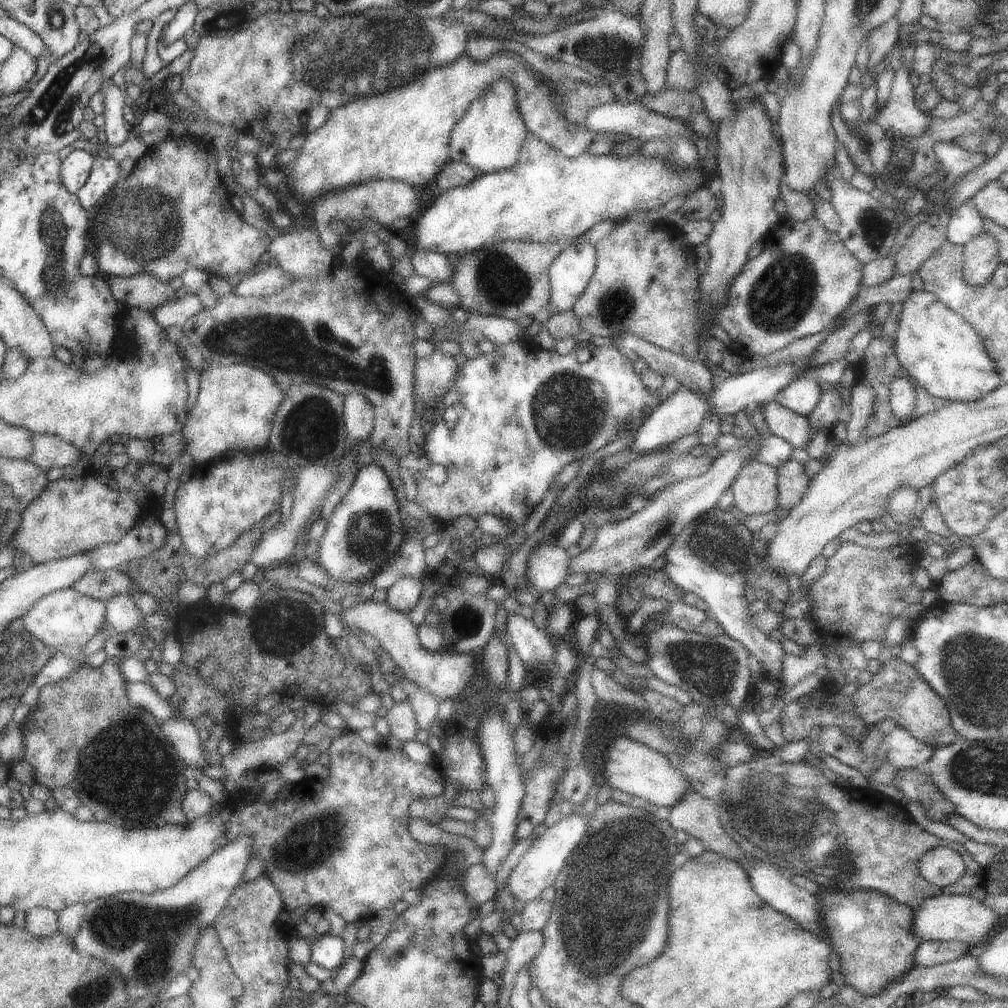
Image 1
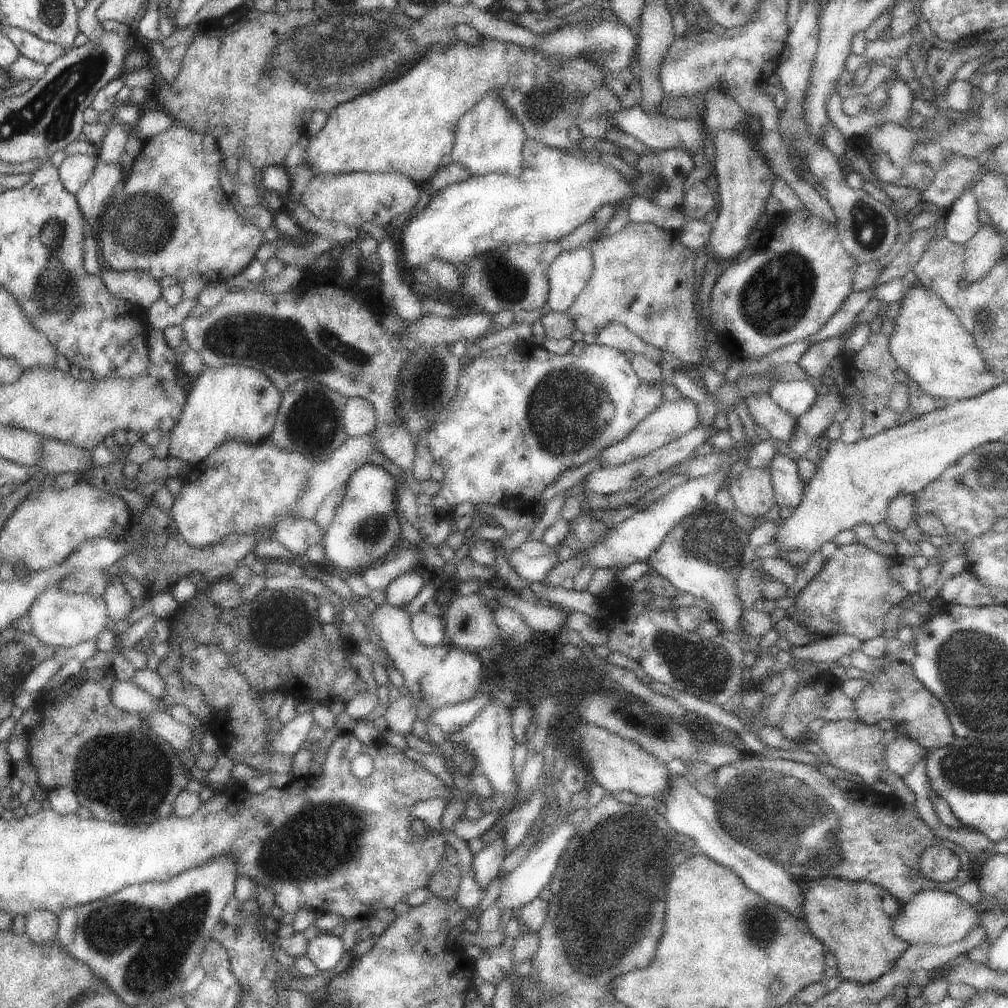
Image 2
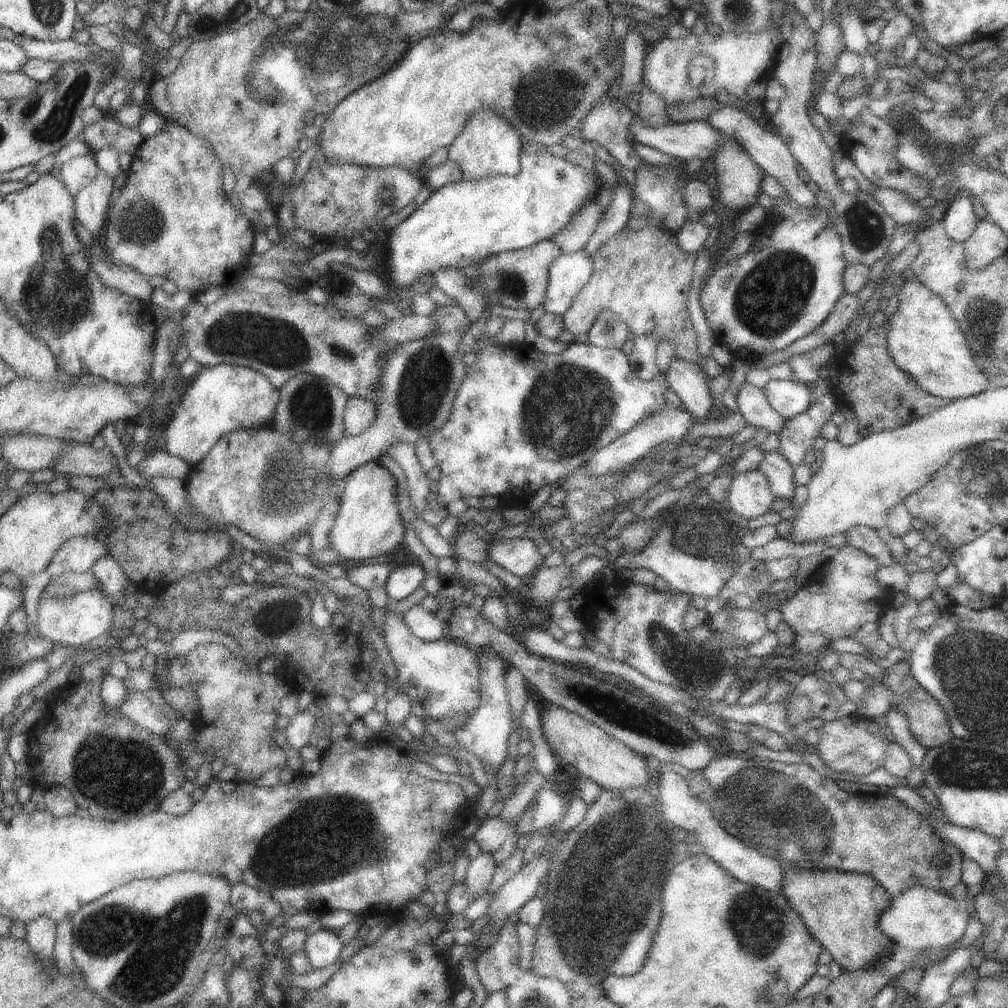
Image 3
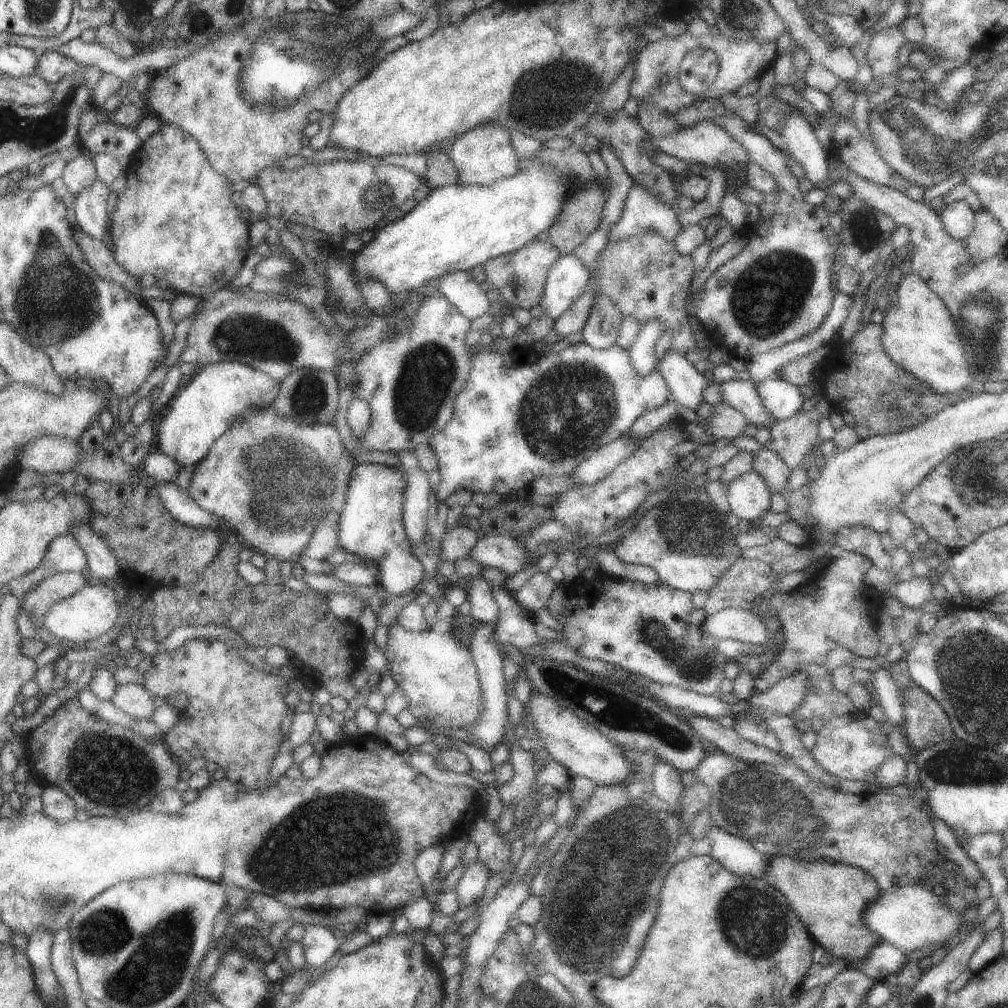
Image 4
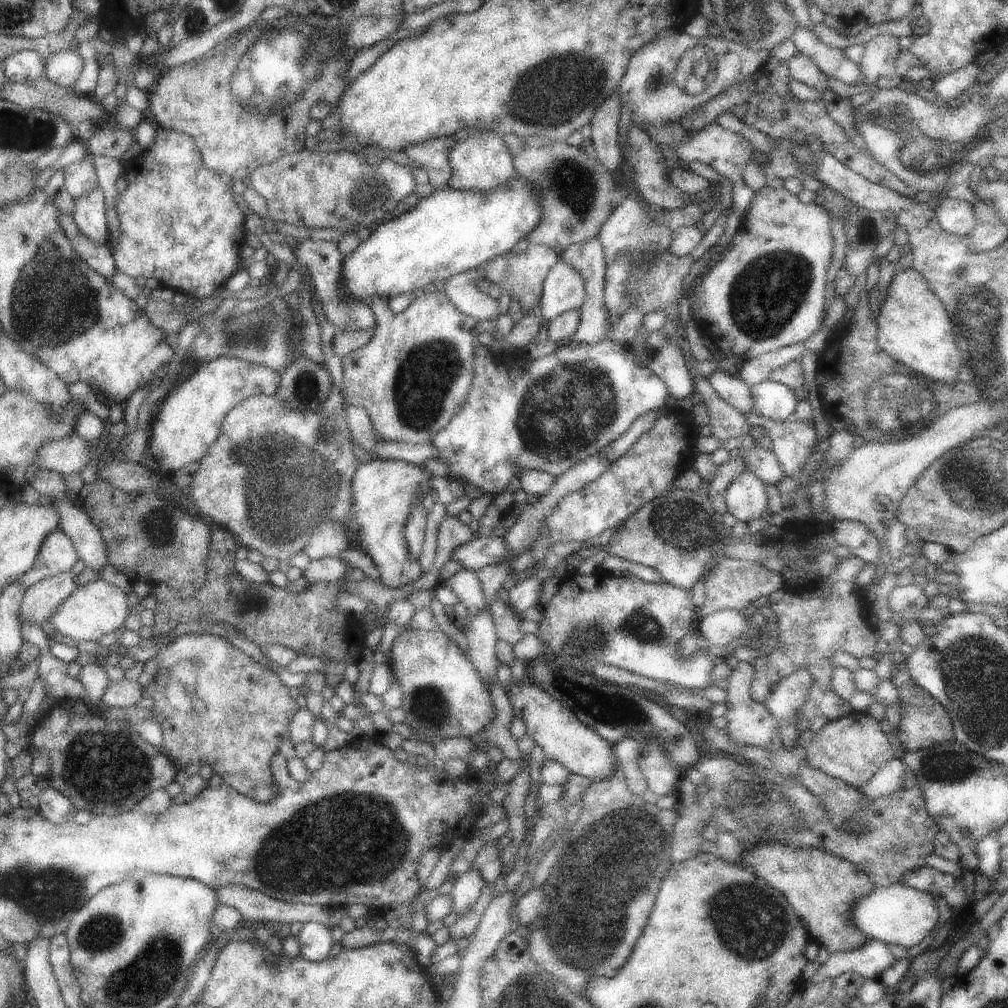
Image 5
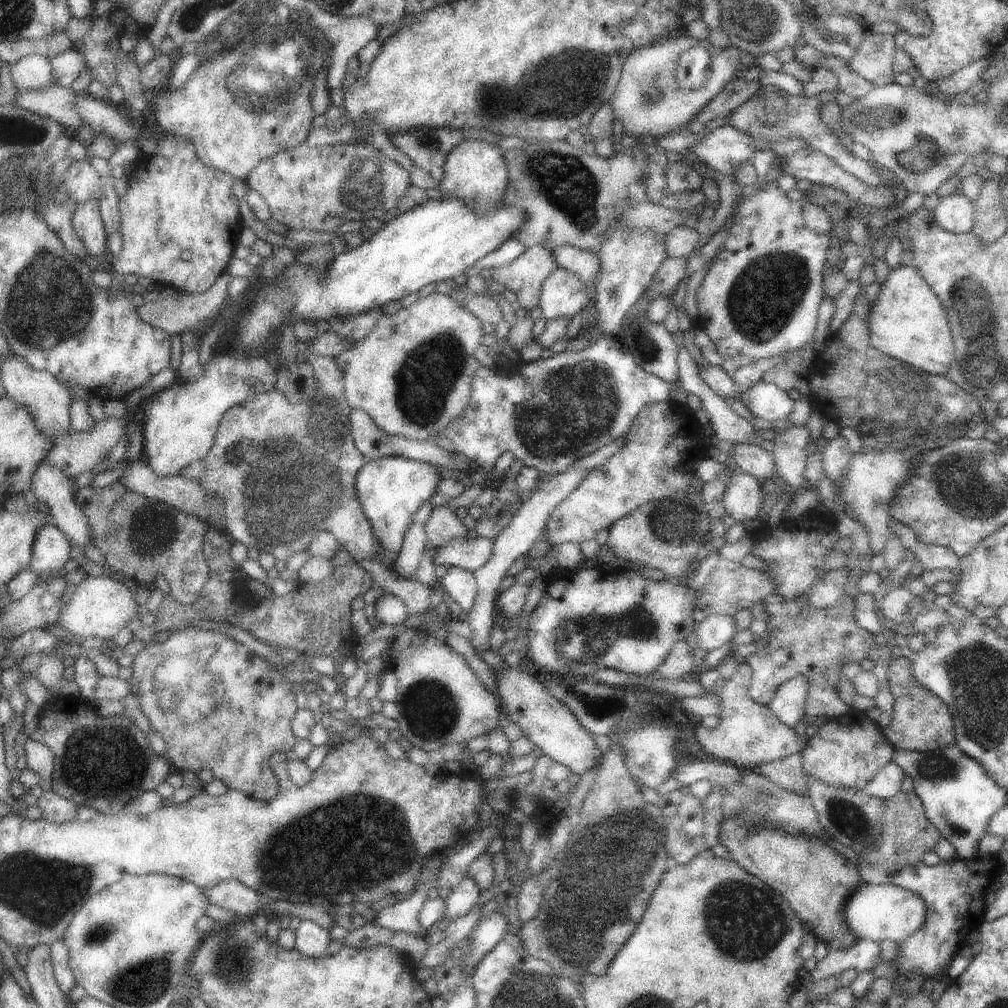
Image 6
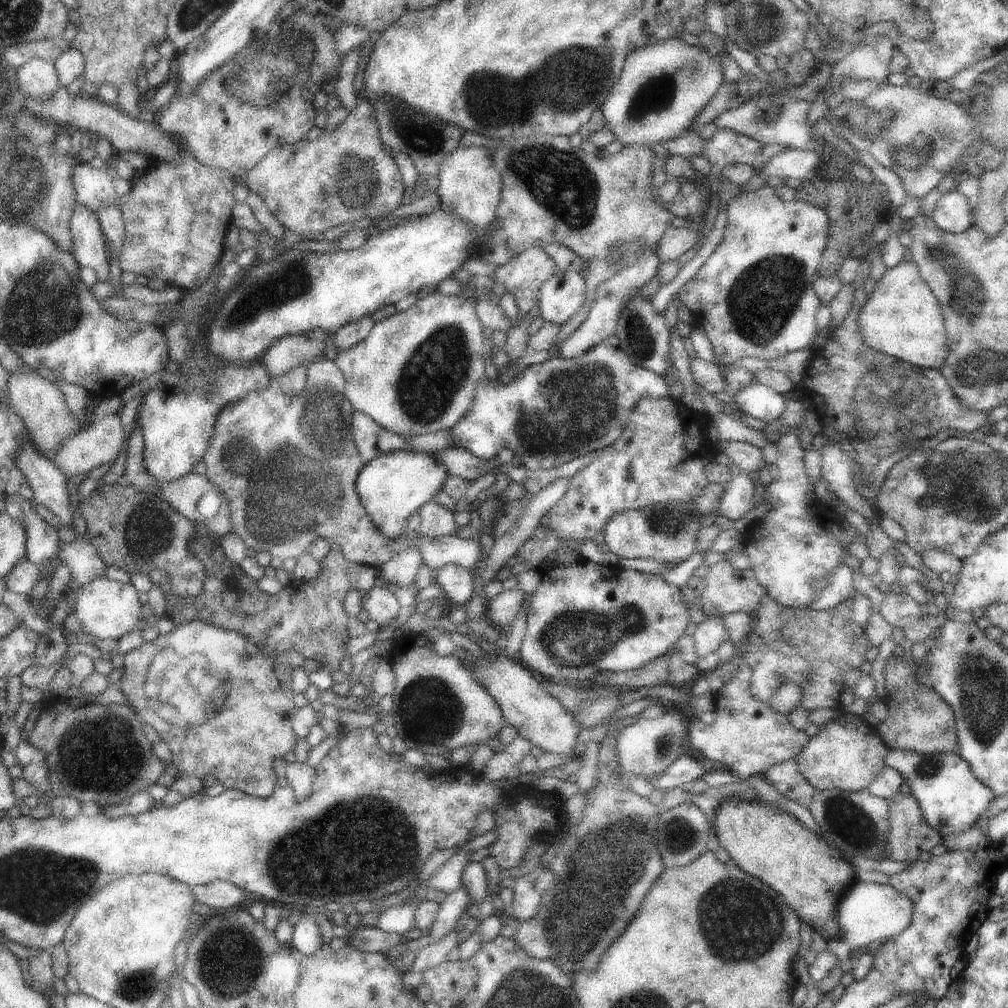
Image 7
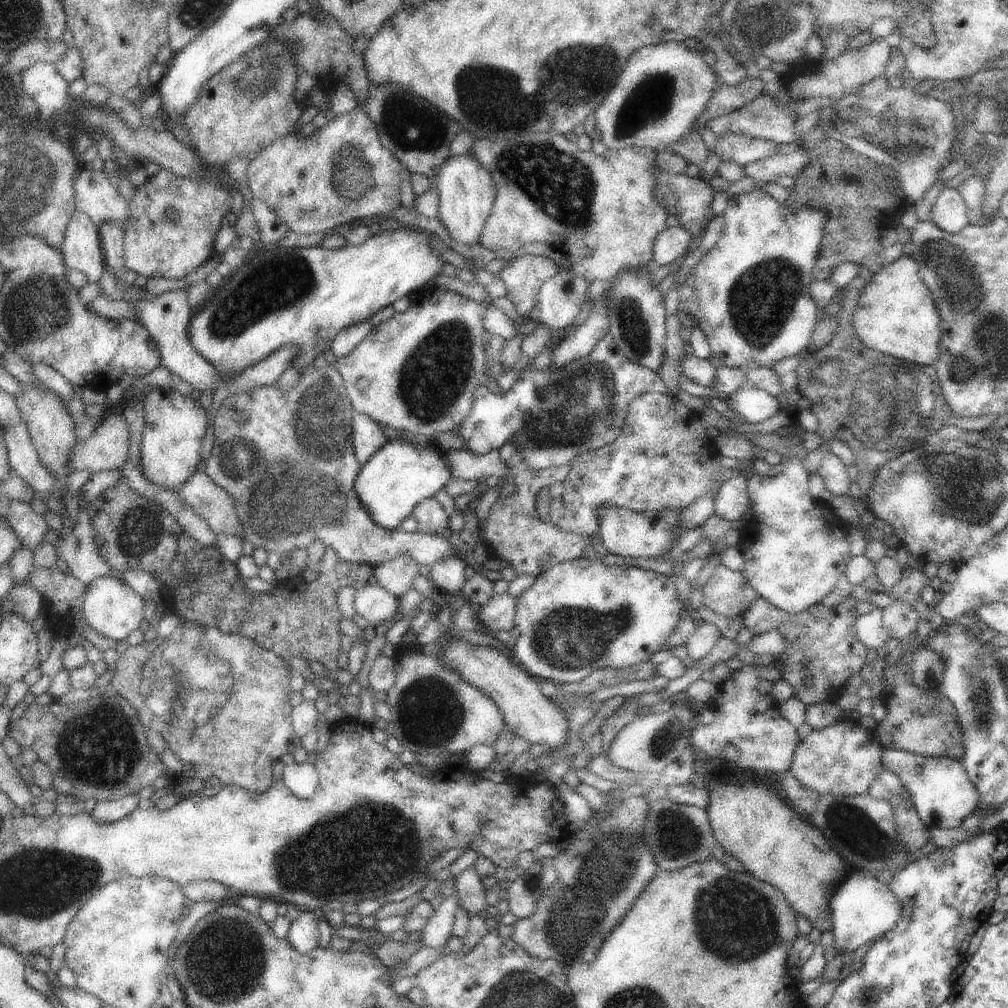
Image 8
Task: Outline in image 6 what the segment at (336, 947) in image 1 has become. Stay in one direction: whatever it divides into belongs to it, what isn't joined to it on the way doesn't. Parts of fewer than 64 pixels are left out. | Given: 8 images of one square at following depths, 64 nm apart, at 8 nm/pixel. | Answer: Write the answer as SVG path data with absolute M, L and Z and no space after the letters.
M305 920L295 932L295 948L309 957L319 957L328 952L332 938L324 927L314 921Z

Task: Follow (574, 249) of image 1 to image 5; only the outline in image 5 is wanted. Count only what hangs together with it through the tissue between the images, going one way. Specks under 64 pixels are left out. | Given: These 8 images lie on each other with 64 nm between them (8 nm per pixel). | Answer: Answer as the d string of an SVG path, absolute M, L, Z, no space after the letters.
M559 260L545 278L544 292L538 311L546 322L560 317L562 313L580 309L586 298L585 279L569 264Z

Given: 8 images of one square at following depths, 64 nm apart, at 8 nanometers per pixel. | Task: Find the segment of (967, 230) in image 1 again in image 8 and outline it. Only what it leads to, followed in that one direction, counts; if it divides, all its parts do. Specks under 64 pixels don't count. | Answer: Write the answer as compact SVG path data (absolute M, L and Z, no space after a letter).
M941 187L932 205L932 222L954 234L969 224L969 210L958 189Z

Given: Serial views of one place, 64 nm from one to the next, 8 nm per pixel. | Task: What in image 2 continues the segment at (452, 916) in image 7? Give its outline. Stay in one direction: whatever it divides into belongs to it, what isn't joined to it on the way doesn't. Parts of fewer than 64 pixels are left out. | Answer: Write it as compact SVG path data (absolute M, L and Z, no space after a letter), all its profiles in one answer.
M494 839L473 857L471 871L482 889L486 889L497 878L499 866L506 856L503 844L503 839Z

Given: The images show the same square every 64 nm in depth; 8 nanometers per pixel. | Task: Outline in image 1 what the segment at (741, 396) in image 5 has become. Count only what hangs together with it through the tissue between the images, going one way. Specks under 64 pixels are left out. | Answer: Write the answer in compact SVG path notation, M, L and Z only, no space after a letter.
M776 400L761 406L762 416L772 435L787 440L793 448L807 448L816 431L806 417L784 408Z

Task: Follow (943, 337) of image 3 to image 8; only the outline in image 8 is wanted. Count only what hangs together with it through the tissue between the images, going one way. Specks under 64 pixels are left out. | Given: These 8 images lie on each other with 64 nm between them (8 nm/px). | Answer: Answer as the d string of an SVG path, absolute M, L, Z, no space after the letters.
M902 255L892 263L877 264L873 276L861 290L853 314L853 327L864 346L906 362L933 365L939 357L941 330L936 300L921 274L920 263Z

